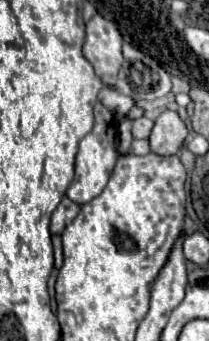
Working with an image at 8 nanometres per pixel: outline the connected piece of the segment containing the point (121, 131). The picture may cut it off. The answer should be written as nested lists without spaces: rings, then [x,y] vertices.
[[[124,119],[118,127],[118,151],[122,155],[126,155],[130,151],[130,141],[132,141],[132,133],[130,133],[130,127],[132,127],[132,121],[130,119]]]

